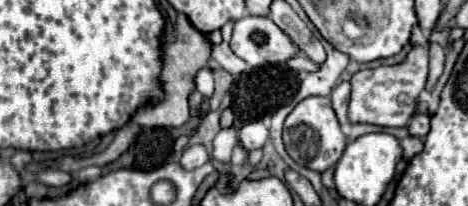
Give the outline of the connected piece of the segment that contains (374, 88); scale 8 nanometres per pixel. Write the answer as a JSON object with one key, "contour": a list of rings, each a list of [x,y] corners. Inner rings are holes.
{"contour":[[[416,27],[412,33],[412,51],[404,63],[384,65],[376,69],[358,71],[352,77],[352,97],[348,105],[348,119],[352,125],[370,123],[380,127],[404,127],[414,113],[414,103],[426,85],[428,77],[428,39],[422,29]]]}

